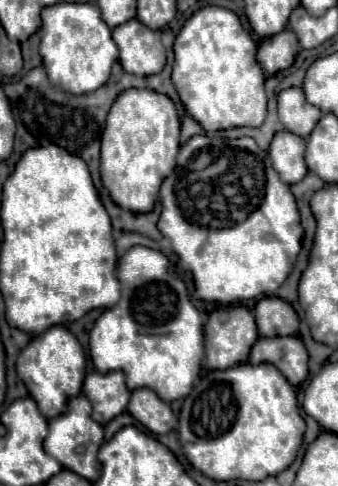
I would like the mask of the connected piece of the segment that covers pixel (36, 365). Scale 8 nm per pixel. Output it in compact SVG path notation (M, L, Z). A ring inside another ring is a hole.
M51 327L49 331L37 335L17 359L17 375L29 389L35 399L41 415L53 419L65 411L65 403L69 397L77 397L81 393L81 383L85 377L85 355L71 331L65 327Z

